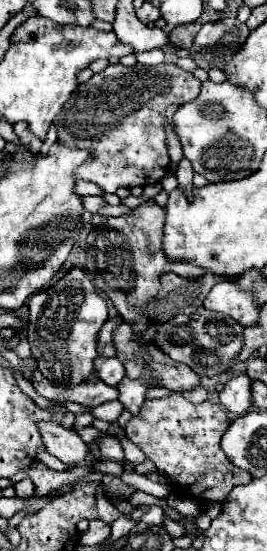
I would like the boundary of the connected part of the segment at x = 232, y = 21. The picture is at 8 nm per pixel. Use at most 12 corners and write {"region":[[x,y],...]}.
{"region":[[237,18],[201,26],[189,52],[197,68],[223,68],[245,44]]}

